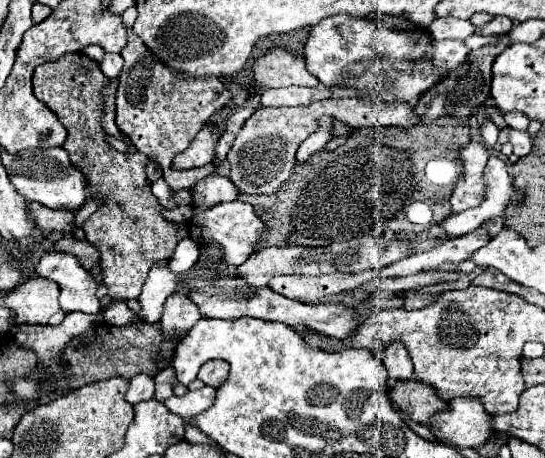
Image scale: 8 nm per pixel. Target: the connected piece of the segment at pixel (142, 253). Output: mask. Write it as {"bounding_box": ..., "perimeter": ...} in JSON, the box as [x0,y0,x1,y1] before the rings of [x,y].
{"bounding_box":[33,53,187,301],"perimeter":[[[85,53],[63,55],[57,61],[39,65],[33,73],[35,97],[59,117],[69,133],[63,147],[69,151],[71,161],[87,173],[91,185],[95,185],[95,195],[103,197],[99,209],[83,223],[83,231],[85,239],[101,253],[103,283],[109,289],[109,297],[127,301],[139,297],[149,267],[171,257],[177,241],[187,237],[187,229],[177,229],[159,215],[161,203],[153,197],[145,175],[149,159],[143,153],[121,153],[107,143],[107,133],[101,125],[105,115],[103,87],[107,83],[109,79],[99,69],[99,63]]]}

